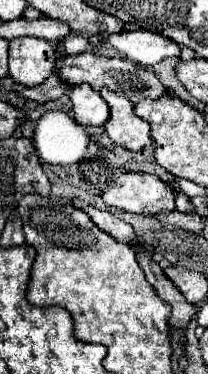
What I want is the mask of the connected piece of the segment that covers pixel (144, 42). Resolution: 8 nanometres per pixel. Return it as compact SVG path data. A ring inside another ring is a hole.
M128 30L122 34L112 34L108 40L100 40L98 36L94 36L90 38L90 42L96 46L110 44L142 66L152 66L166 56L180 56L180 46L176 42L148 30Z

